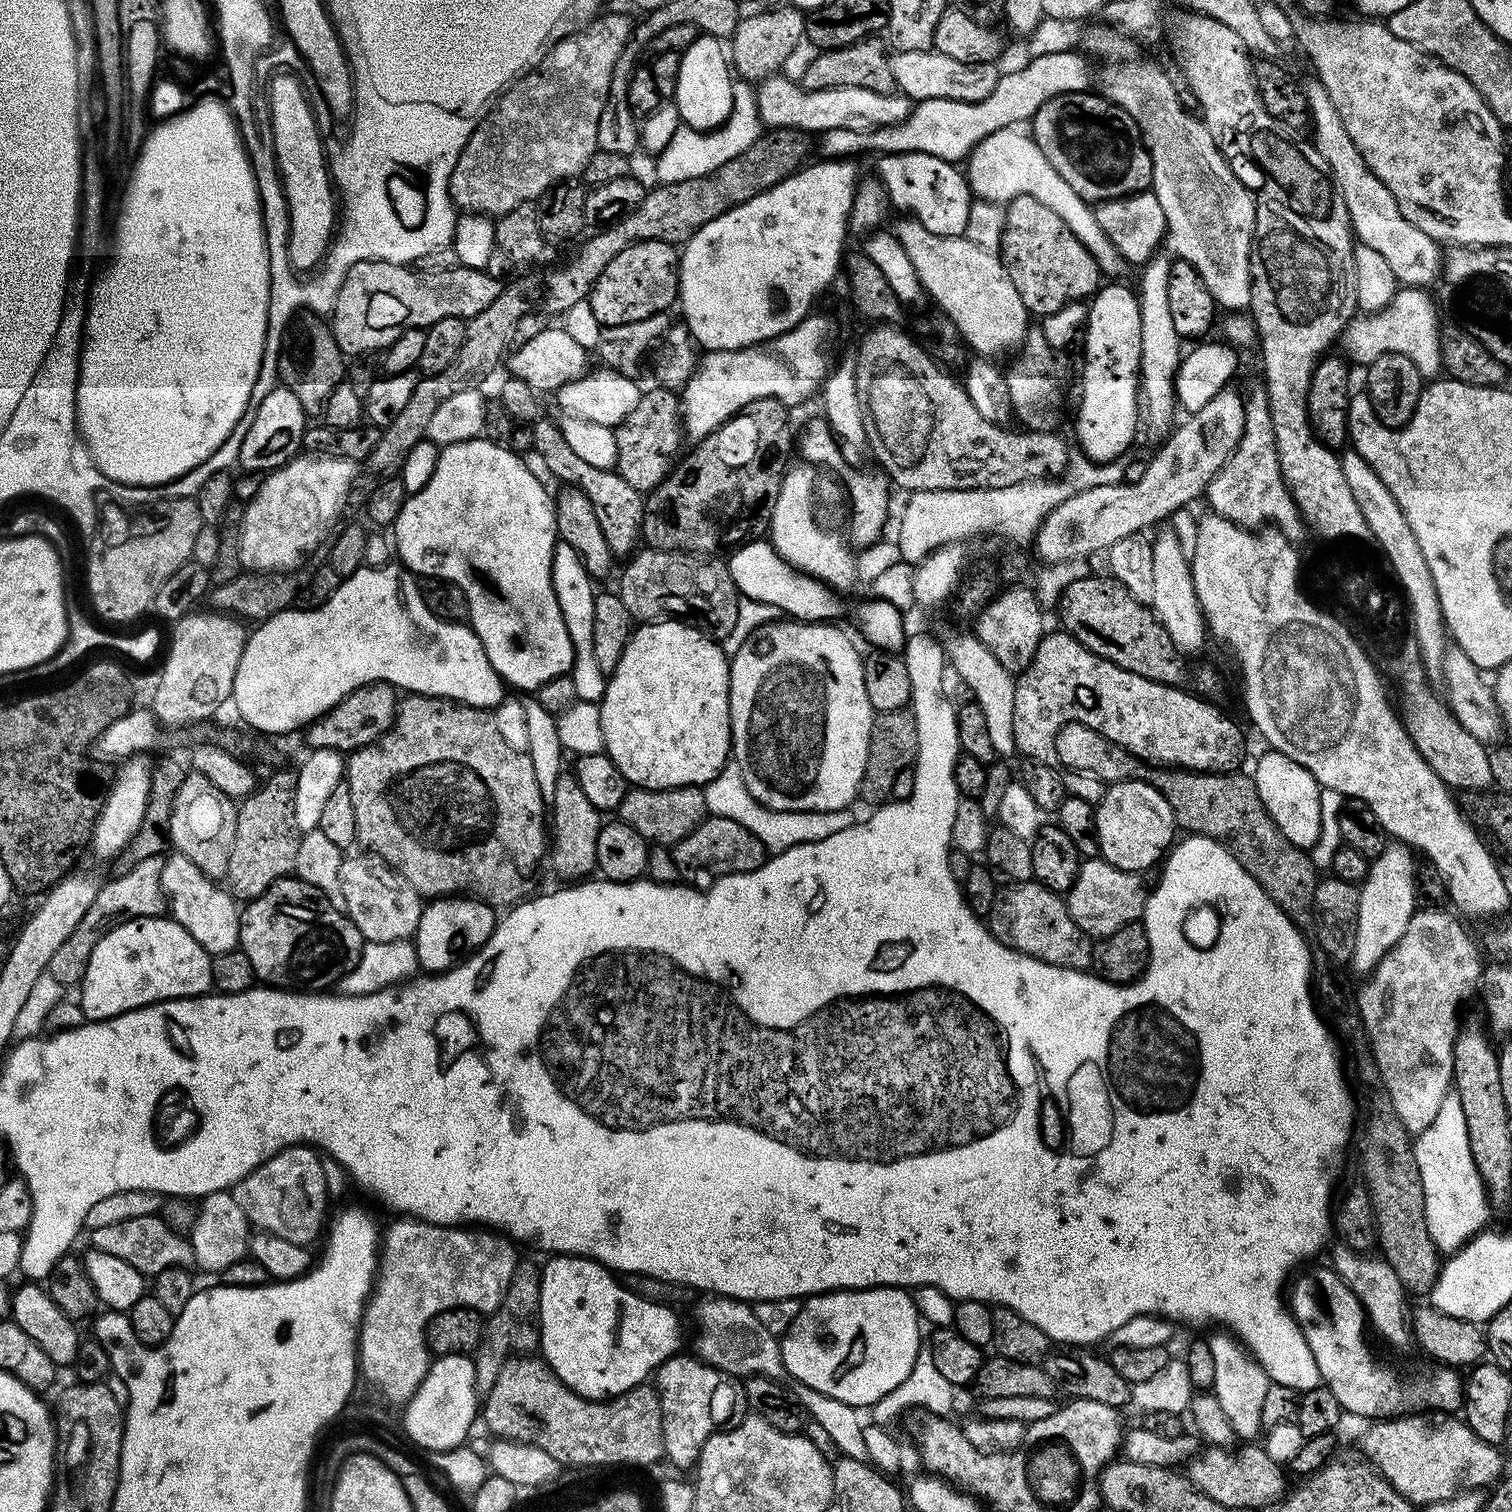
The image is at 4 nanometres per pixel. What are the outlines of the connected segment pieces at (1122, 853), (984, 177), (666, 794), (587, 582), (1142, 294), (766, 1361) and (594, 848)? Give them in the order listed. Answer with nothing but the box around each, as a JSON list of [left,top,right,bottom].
[[1094,780,1178,873],[966,127,1126,278],[618,787,709,846],[551,541,607,700],[1138,254,1182,434],[695,1295,785,1378],[550,774,602,882]]

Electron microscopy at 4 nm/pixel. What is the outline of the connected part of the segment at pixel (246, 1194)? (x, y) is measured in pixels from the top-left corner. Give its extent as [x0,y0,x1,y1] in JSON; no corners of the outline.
[230,1146,328,1246]

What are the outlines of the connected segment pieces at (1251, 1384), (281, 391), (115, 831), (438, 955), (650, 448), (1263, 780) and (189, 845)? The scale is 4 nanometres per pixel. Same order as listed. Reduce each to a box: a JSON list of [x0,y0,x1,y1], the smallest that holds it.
[[1207,1330,1271,1442],[238,386,306,474],[90,754,153,861],[414,894,498,974],[615,386,682,494],[1254,750,1321,849],[168,771,237,878]]

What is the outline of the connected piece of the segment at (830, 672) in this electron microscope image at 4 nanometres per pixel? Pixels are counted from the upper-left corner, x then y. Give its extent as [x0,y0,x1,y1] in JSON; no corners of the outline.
[728,618,874,811]

